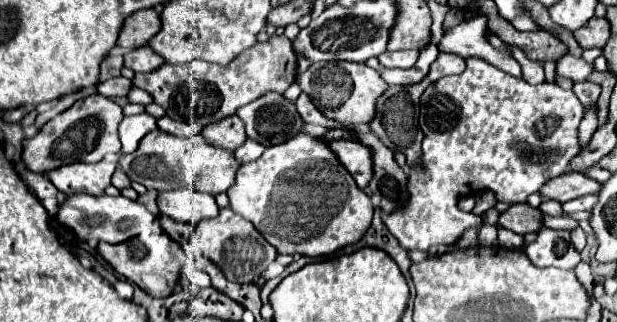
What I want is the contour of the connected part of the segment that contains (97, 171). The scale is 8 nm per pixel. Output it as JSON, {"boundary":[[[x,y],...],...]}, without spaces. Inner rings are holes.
{"boundary":[[[103,159],[99,163],[71,163],[47,173],[49,181],[65,195],[89,193],[103,195],[111,185],[111,175],[115,173],[117,163]]]}

